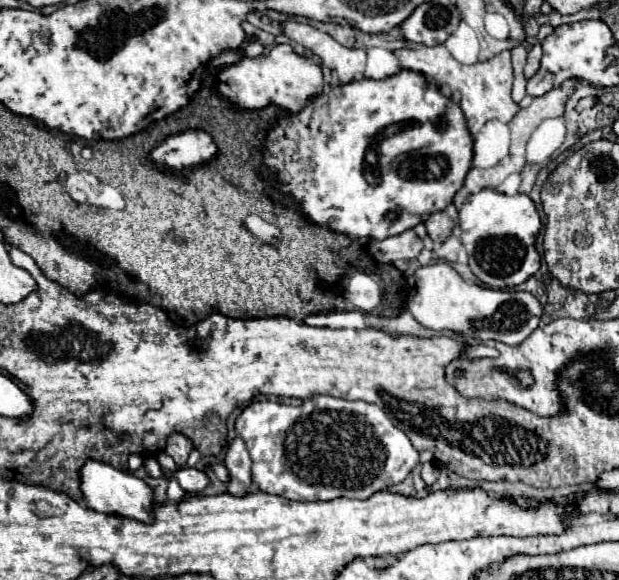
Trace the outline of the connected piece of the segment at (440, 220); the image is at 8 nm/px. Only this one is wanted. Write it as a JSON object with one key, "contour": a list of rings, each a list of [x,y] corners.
{"contour":[[[436,211],[436,213],[432,213],[432,215],[424,221],[424,225],[426,225],[426,229],[428,229],[428,235],[430,235],[434,241],[442,243],[442,241],[446,241],[446,239],[450,237],[452,227],[454,227],[454,221],[446,215],[446,211]]]}

